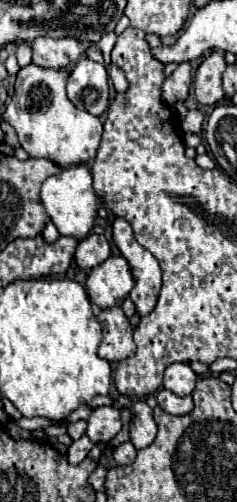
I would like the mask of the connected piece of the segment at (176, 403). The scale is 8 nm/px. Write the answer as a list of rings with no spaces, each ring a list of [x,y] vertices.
[[[160,388],[160,390],[156,392],[156,400],[158,400],[158,406],[160,406],[164,412],[172,414],[172,416],[184,416],[184,414],[192,412],[194,408],[191,395],[180,398],[180,396],[176,396],[176,394],[164,390],[164,388]]]

